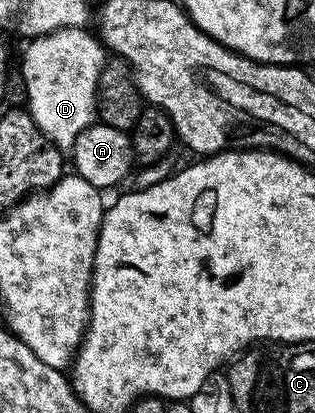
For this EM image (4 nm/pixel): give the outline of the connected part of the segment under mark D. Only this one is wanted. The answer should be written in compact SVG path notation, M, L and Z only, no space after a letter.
M65 27L48 35L31 38L25 43L26 51L22 54L22 71L20 77L26 88L25 105L36 124L44 131L47 138L59 148L73 147L76 136L89 126L95 125L99 113L99 88L102 65L108 54L101 41L89 29Z

